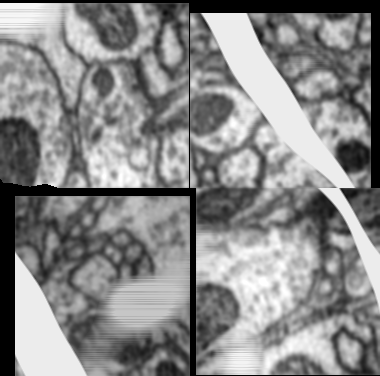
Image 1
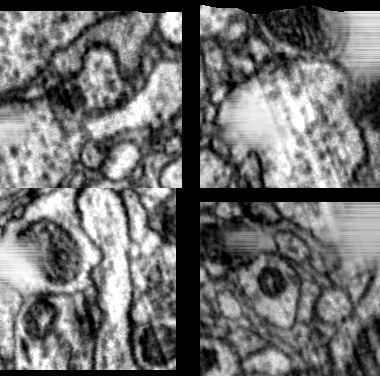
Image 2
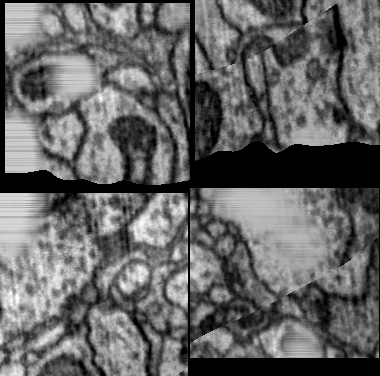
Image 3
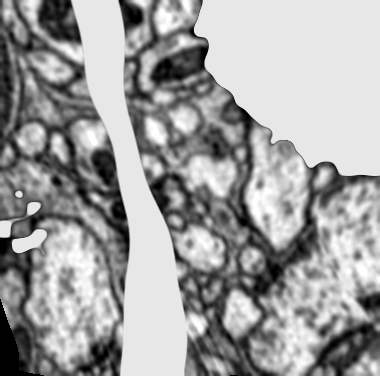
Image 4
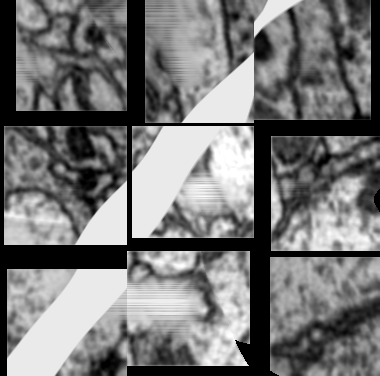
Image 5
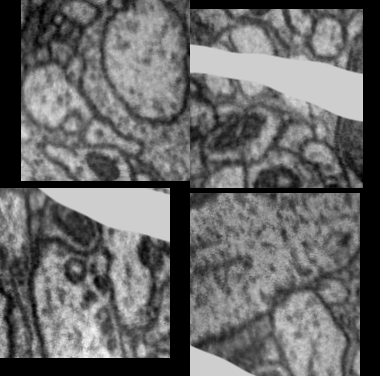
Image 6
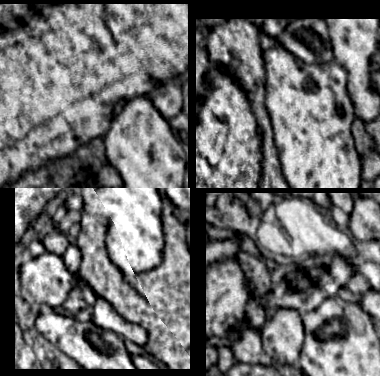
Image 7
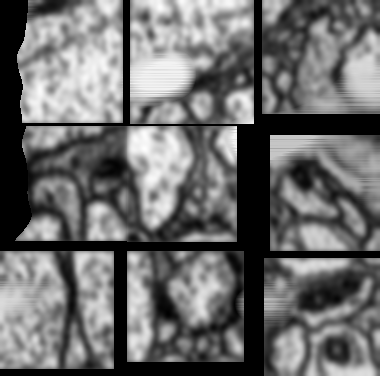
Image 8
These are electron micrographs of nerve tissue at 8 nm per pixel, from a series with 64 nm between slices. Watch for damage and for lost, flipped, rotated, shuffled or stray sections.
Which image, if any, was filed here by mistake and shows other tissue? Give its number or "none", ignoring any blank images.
none

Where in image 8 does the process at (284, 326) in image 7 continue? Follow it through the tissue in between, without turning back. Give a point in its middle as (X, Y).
(288, 349)

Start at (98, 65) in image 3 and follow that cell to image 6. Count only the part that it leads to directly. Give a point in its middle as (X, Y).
(297, 134)

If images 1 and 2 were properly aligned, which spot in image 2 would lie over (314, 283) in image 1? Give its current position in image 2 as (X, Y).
(66, 168)

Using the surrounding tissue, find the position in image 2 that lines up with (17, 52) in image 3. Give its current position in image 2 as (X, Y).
(148, 315)

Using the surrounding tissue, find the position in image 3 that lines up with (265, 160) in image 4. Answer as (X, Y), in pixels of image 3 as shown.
(135, 374)

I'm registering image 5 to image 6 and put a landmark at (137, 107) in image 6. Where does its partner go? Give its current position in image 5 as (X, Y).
(49, 210)

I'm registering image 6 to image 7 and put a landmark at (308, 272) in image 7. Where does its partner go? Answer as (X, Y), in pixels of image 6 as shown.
(256, 120)

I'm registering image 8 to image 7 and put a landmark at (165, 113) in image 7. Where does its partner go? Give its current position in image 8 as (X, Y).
(197, 116)

